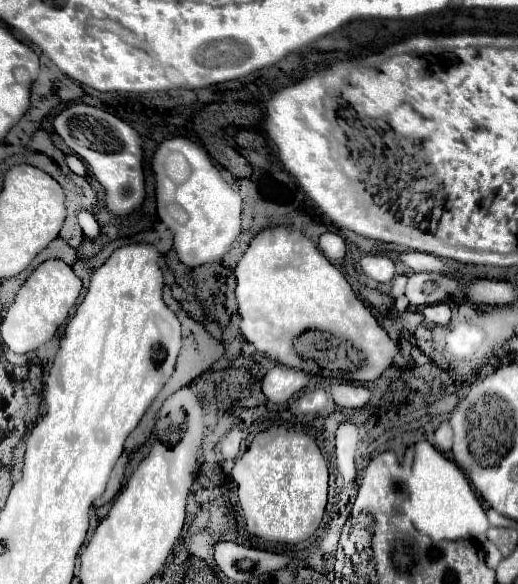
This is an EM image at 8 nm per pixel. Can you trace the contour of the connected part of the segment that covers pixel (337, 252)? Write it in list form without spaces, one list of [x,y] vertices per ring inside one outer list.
[[[336,233],[320,235],[318,249],[322,251],[322,255],[326,255],[326,259],[342,259],[344,253],[346,253],[344,239],[340,235],[336,235]]]

